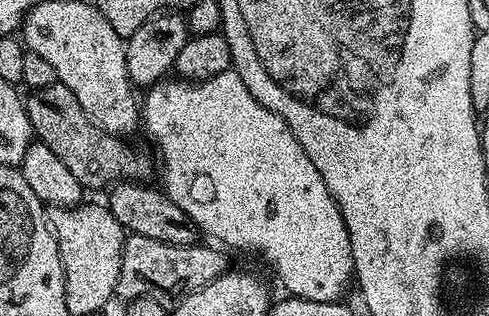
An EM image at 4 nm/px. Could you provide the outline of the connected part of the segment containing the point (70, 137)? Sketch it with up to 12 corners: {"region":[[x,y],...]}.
{"region":[[57,82],[24,99],[33,136],[85,189],[147,180],[151,157]]}

